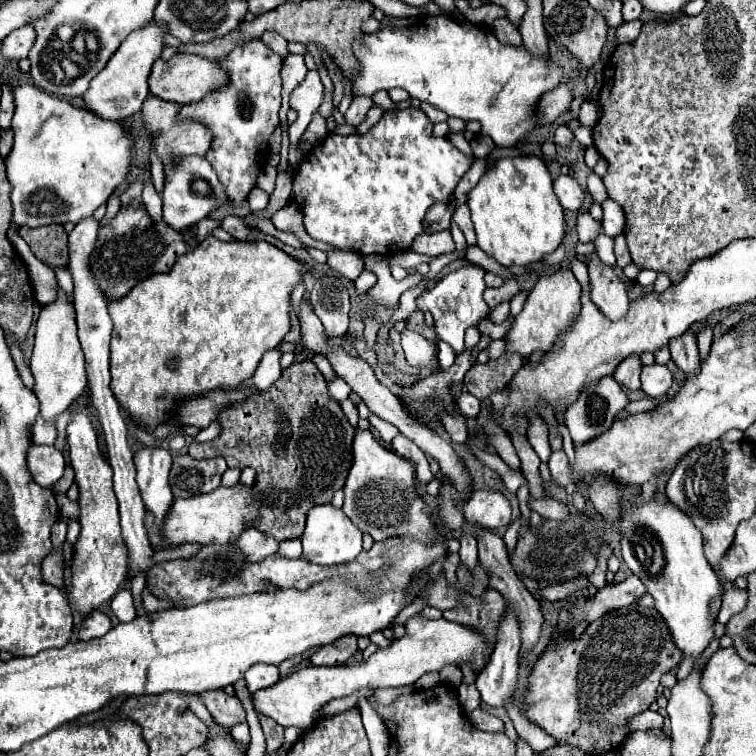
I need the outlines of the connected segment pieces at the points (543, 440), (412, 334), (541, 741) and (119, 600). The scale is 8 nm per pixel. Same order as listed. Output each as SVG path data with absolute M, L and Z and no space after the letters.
M532 417L532 425L528 429L528 441L530 441L532 449L538 453L540 461L547 463L548 457L552 453L550 445L548 445L548 427L536 417Z
M410 329L402 331L402 349L408 365L412 367L418 367L418 369L440 367L436 357L436 345L416 331L410 331Z
M514 699L508 701L508 705L504 705L504 709L506 709L506 713L508 713L508 717L510 717L516 733L518 733L520 737L524 737L524 741L528 741L528 745L532 745L532 751L534 751L534 753L542 753L544 749L554 747L556 739L552 739L548 733L544 733L540 727L536 727L536 725L530 723L528 719L524 719L524 717L520 715Z
M120 589L112 599L112 611L120 621L132 621L136 617L136 609L132 603L132 593L128 589Z

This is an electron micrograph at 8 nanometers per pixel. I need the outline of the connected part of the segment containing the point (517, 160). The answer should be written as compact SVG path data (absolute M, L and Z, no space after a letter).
M504 157L498 159L496 167L486 171L486 175L478 181L478 185L468 195L468 207L472 211L472 223L478 237L478 247L494 257L500 265L532 265L542 261L544 255L556 251L564 237L564 209L558 203L552 191L552 177L538 157Z

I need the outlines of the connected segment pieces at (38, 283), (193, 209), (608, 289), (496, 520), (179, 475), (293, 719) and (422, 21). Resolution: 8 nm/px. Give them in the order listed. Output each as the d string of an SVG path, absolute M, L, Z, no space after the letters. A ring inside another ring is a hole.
M12 229L8 231L8 239L10 239L10 243L18 249L20 257L24 259L24 263L28 265L30 281L32 281L34 293L36 293L36 301L38 301L40 305L52 303L54 297L56 297L56 285L58 285L54 271L52 271L46 263L42 263L40 259L36 259L34 253L30 251L30 247L26 245L26 241L24 241L18 233L14 233Z
M184 157L184 159L178 159L178 163L174 165L174 169L166 175L166 181L164 181L164 191L162 191L162 201L164 201L164 221L176 229L176 231L184 231L192 225L196 225L200 219L208 217L212 211L220 209L226 199L226 189L224 185L220 185L214 169L208 165L206 159L202 157ZM196 179L204 179L208 185L210 185L210 193L208 195L198 195L194 191L194 181Z
M596 253L588 255L590 271L590 299L592 303L612 321L618 321L626 315L630 301L626 285L616 277L612 267L604 265Z
M474 491L464 505L464 517L470 525L496 531L510 525L510 503L498 491Z
M176 455L170 471L170 489L174 497L194 497L220 487L220 479L228 469L222 457L216 459L192 459L188 455Z
M414 615L406 621L406 635L398 641L392 641L390 647L378 649L368 661L362 661L352 667L350 665L300 667L294 673L280 679L276 685L252 693L252 703L256 713L274 719L282 727L296 725L300 729L306 729L308 725L314 723L314 715L322 709L322 705L326 705L332 699L348 697L364 687L378 689L378 687L414 685L424 673L440 671L446 665L454 665L460 669L464 663L468 663L478 673L488 663L490 653L492 649L484 645L484 637L480 637L480 633L476 633L474 629L450 623L446 619L430 621L422 615Z
M446 13L442 15L418 15L418 17L388 17L380 21L382 29L376 33L366 33L352 43L354 57L358 61L358 73L352 81L354 95L372 97L376 91L390 91L402 87L412 99L430 103L444 111L448 117L460 117L464 121L480 121L482 135L490 135L498 147L516 145L526 133L538 125L538 99L546 91L552 91L564 71L552 59L538 59L530 55L524 47L512 47L498 43L496 35L472 23L460 23Z

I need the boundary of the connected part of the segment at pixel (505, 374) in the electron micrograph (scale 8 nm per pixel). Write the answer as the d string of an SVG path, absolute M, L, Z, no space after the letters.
M516 353L510 357L500 357L496 361L488 361L484 365L476 363L474 367L468 369L468 373L464 377L464 385L468 387L468 391L474 397L488 399L494 391L504 389L520 367L522 367L522 361Z

